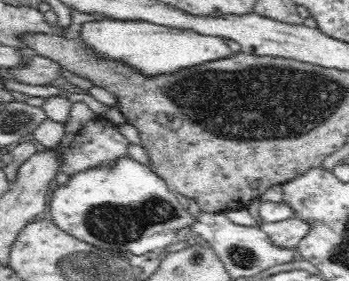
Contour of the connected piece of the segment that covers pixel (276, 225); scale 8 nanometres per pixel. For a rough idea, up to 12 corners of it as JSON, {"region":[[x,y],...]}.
{"region":[[296,217],[260,224],[272,245],[289,249],[306,232]]}

